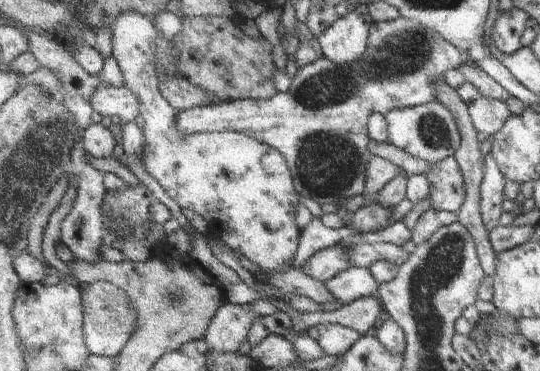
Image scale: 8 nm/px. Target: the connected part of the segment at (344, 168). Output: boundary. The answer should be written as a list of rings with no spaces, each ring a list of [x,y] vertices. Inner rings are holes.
[[[400,16],[398,19],[387,22],[374,23],[372,26],[372,36],[380,36],[375,40],[370,40],[370,46],[366,55],[362,58],[361,62],[355,63],[351,66],[337,66],[336,63],[332,63],[328,58],[320,57],[318,60],[310,63],[307,66],[299,69],[298,76],[301,79],[296,79],[296,85],[293,89],[286,93],[277,93],[270,99],[239,99],[229,102],[218,102],[214,105],[206,107],[195,107],[186,111],[180,111],[178,116],[179,128],[186,133],[204,133],[204,132],[223,132],[223,131],[237,131],[251,138],[257,139],[260,143],[265,143],[267,146],[273,147],[275,150],[281,152],[282,156],[289,164],[290,173],[293,175],[293,182],[297,192],[300,196],[314,200],[318,205],[332,203],[339,205],[345,200],[352,198],[352,196],[360,196],[366,193],[365,183],[367,180],[367,170],[369,168],[369,162],[372,160],[374,154],[369,150],[369,117],[373,113],[379,113],[384,116],[388,115],[393,109],[400,109],[405,107],[414,107],[417,105],[424,105],[430,103],[437,98],[437,82],[444,79],[444,72],[450,69],[457,69],[461,65],[464,65],[467,61],[470,61],[471,57],[461,49],[454,47],[451,43],[448,43],[445,39],[442,39],[437,33],[434,33],[431,29],[422,27],[418,22],[409,20],[408,18]],[[386,34],[390,34],[390,39],[384,38]]]

